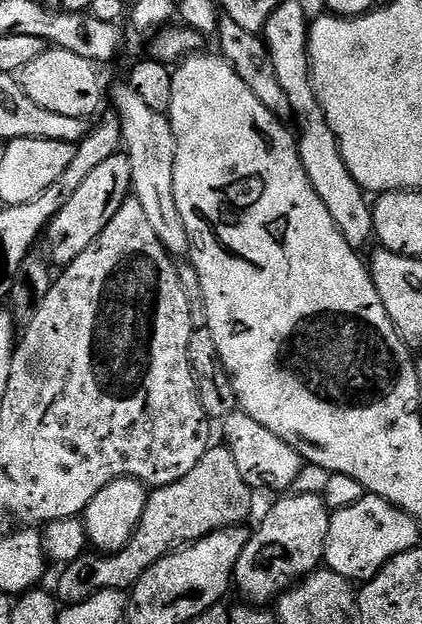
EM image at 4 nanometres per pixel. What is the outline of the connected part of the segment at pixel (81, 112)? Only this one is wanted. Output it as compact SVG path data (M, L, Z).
M50 47L36 61L24 65L20 73L20 82L24 93L40 105L40 109L52 109L52 113L61 113L63 117L80 117L89 120L90 115L98 111L102 103L102 83L98 80L99 68L68 49Z

